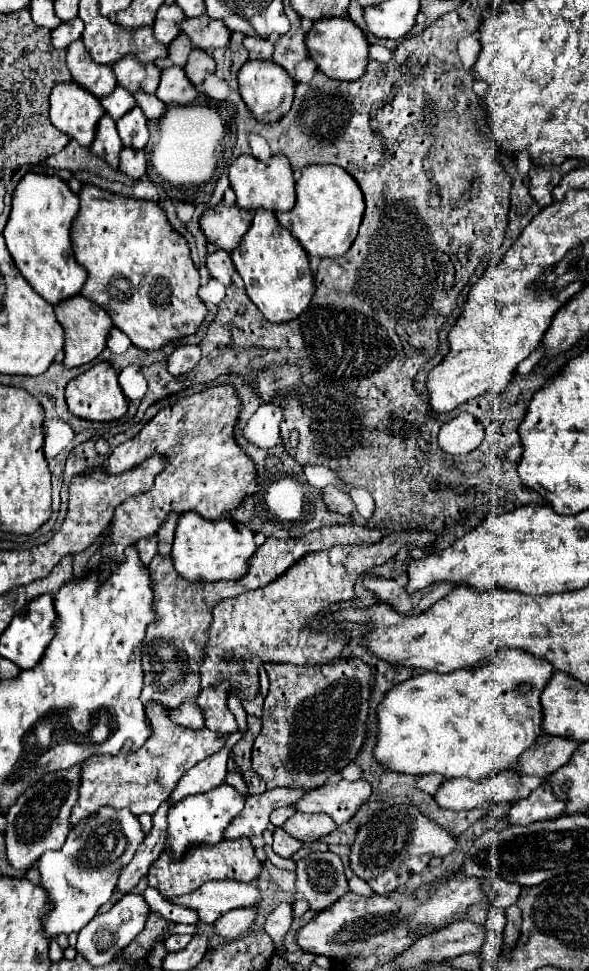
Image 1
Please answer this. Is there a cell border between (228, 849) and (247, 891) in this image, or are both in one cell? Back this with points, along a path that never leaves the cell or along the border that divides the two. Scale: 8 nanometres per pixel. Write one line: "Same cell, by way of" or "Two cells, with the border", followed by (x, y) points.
Two cells, with the border (173, 901), (173, 898), (177, 898), (177, 896), (184, 896), (185, 894), (197, 891), (205, 882), (226, 879), (239, 882), (255, 881)

